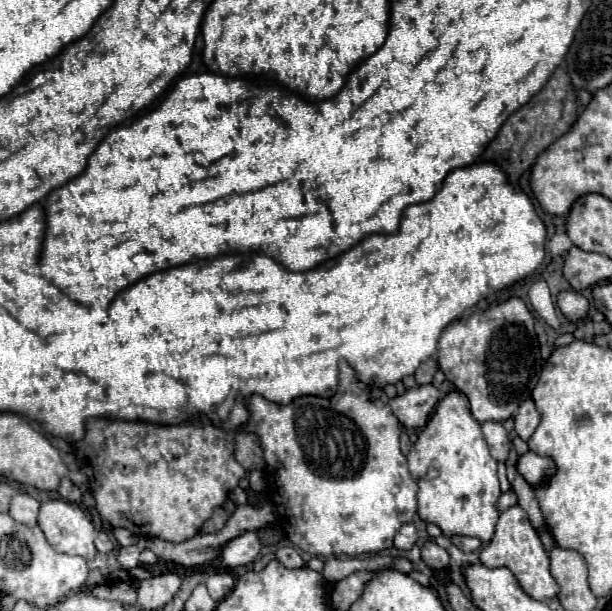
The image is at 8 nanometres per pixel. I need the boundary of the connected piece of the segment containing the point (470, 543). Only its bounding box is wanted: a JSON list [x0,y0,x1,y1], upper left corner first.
[452,537,482,553]

